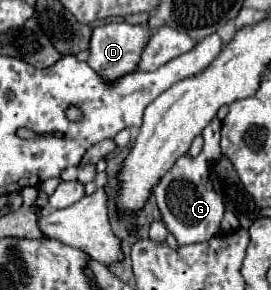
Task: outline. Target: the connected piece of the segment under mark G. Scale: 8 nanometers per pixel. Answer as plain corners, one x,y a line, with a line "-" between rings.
212,119
206,125
206,129
202,131
202,135
204,135
204,147
202,147
200,155
198,157
190,157
190,155
180,157
174,163
174,167
154,187
154,197
156,197
158,209
162,211
162,219
180,245
202,243
202,241
214,237
220,231
220,221
224,215
224,201
214,191
214,185
210,179
210,175
212,175
210,163
214,163
214,161
218,161
218,157
222,157
220,121

